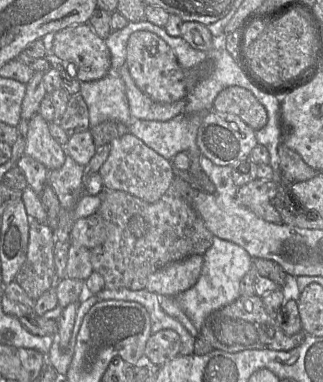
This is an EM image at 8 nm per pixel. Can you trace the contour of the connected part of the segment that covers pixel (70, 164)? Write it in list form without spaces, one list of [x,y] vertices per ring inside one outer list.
[[[67,155],[61,168],[49,170],[48,184],[54,190],[63,209],[74,209],[85,194],[83,169],[84,167]]]

